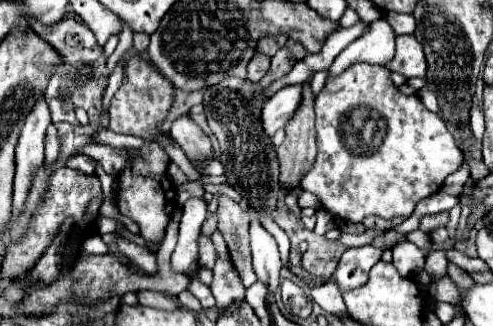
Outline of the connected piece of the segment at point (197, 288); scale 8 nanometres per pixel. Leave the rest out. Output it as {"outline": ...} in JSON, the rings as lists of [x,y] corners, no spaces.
{"outline":[[[197,264],[187,272],[187,276],[191,278],[191,284],[189,284],[189,290],[191,290],[191,294],[201,302],[201,306],[207,310],[207,308],[211,308],[211,306],[215,306],[215,298],[213,298],[213,294],[211,294],[211,290],[209,290],[209,286],[205,286],[205,284],[201,284],[199,280],[197,280]]]}

